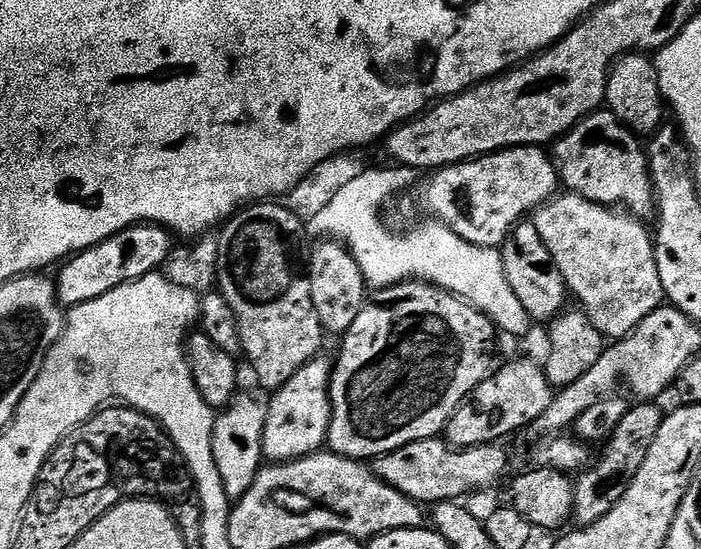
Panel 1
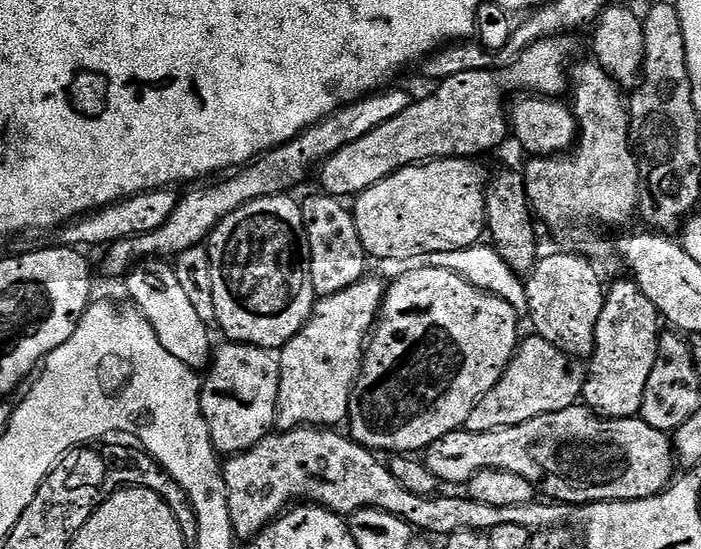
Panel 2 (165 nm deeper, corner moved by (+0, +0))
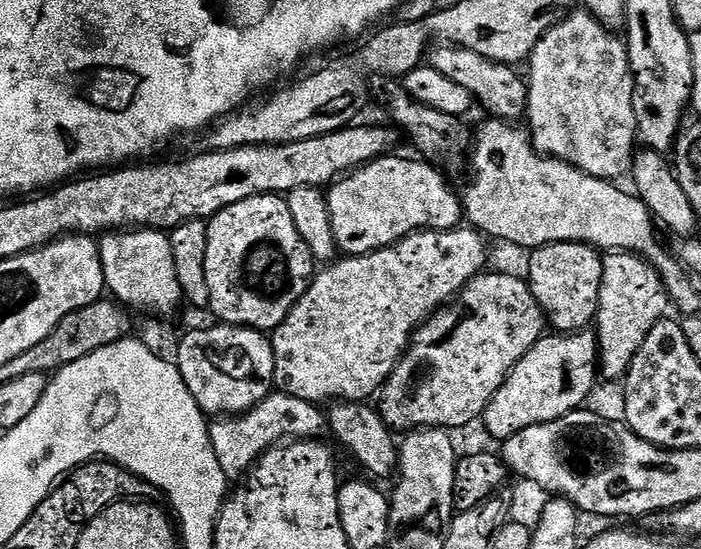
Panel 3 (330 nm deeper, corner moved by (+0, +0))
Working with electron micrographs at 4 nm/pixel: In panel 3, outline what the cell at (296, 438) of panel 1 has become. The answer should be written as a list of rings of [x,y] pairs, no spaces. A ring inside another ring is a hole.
[[[468,226],[451,228],[445,232],[413,232],[412,235],[404,240],[391,244],[389,248],[383,248],[365,256],[340,258],[331,266],[321,267],[324,269],[321,272],[319,269],[313,275],[312,285],[306,290],[306,294],[302,294],[302,298],[294,306],[294,310],[290,310],[288,317],[276,327],[275,332],[271,333],[270,339],[274,350],[275,387],[294,398],[302,398],[306,402],[318,405],[323,405],[325,403],[324,400],[328,400],[327,402],[339,402],[341,400],[364,402],[369,398],[375,397],[380,389],[384,387],[384,383],[388,381],[388,375],[394,371],[396,363],[407,352],[413,336],[416,335],[416,329],[420,325],[425,324],[435,312],[441,311],[449,302],[455,301],[461,290],[474,277],[481,275],[485,271],[486,265],[484,263],[488,260],[488,252],[484,249],[484,243],[486,243],[485,237]]]

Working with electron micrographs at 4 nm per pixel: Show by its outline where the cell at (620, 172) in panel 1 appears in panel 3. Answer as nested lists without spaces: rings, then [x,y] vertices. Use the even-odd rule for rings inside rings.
[[[436,46],[427,53],[427,67],[438,70],[450,82],[458,82],[462,90],[472,95],[473,101],[480,104],[489,113],[489,117],[505,122],[520,122],[528,115],[528,86],[523,75],[520,76],[511,64],[496,64],[492,60],[482,58],[482,54],[474,54],[474,50],[466,50],[455,46]]]

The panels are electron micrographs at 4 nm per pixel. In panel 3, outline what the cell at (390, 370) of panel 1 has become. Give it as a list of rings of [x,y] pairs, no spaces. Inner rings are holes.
[[[485,271],[461,290],[451,307],[435,312],[416,329],[407,352],[396,363],[396,368],[388,375],[388,381],[378,393],[380,416],[393,430],[457,430],[466,427],[471,420],[479,421],[490,398],[494,398],[514,365],[539,342],[545,332],[544,312],[538,306],[527,279],[520,277],[519,280],[504,272]]]

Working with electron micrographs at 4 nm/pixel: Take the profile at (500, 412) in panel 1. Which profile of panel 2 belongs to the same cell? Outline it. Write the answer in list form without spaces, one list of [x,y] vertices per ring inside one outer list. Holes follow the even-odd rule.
[[[535,334],[529,336],[529,340],[528,337],[521,339],[516,355],[509,362],[508,368],[494,386],[494,390],[490,390],[490,394],[482,397],[474,406],[474,410],[470,410],[470,418],[466,425],[467,431],[493,432],[510,426],[522,426],[522,422],[530,422],[539,416],[554,414],[571,408],[583,397],[586,379],[585,365],[579,359],[570,359],[565,352],[559,352],[554,345],[546,342],[540,336]]]

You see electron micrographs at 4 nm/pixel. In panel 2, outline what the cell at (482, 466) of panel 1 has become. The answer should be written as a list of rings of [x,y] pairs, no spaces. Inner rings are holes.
[[[573,406],[522,422],[522,426],[493,432],[451,432],[430,445],[422,459],[441,485],[467,485],[474,474],[487,468],[510,470],[510,474],[522,474],[522,478],[533,482],[544,480],[544,492],[548,495],[545,497],[558,504],[657,496],[673,483],[678,469],[669,433],[654,430],[654,426],[639,418],[605,420],[584,406]]]

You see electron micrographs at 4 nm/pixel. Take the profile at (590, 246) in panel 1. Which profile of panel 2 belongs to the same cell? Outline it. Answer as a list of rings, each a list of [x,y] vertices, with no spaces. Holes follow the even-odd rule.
[[[578,64],[570,72],[571,83],[575,88],[577,84],[576,93],[574,88],[572,100],[570,99],[570,107],[578,125],[578,139],[574,147],[563,154],[529,159],[529,164],[522,168],[522,175],[528,200],[539,223],[543,227],[545,224],[558,239],[568,239],[572,243],[569,244],[571,251],[587,256],[593,262],[601,262],[600,260],[608,260],[614,256],[614,244],[613,241],[611,244],[610,241],[603,240],[592,228],[616,228],[619,224],[626,223],[631,216],[635,217],[642,185],[632,147],[628,145],[628,109],[625,97],[620,97],[621,89],[613,84],[600,64]]]

